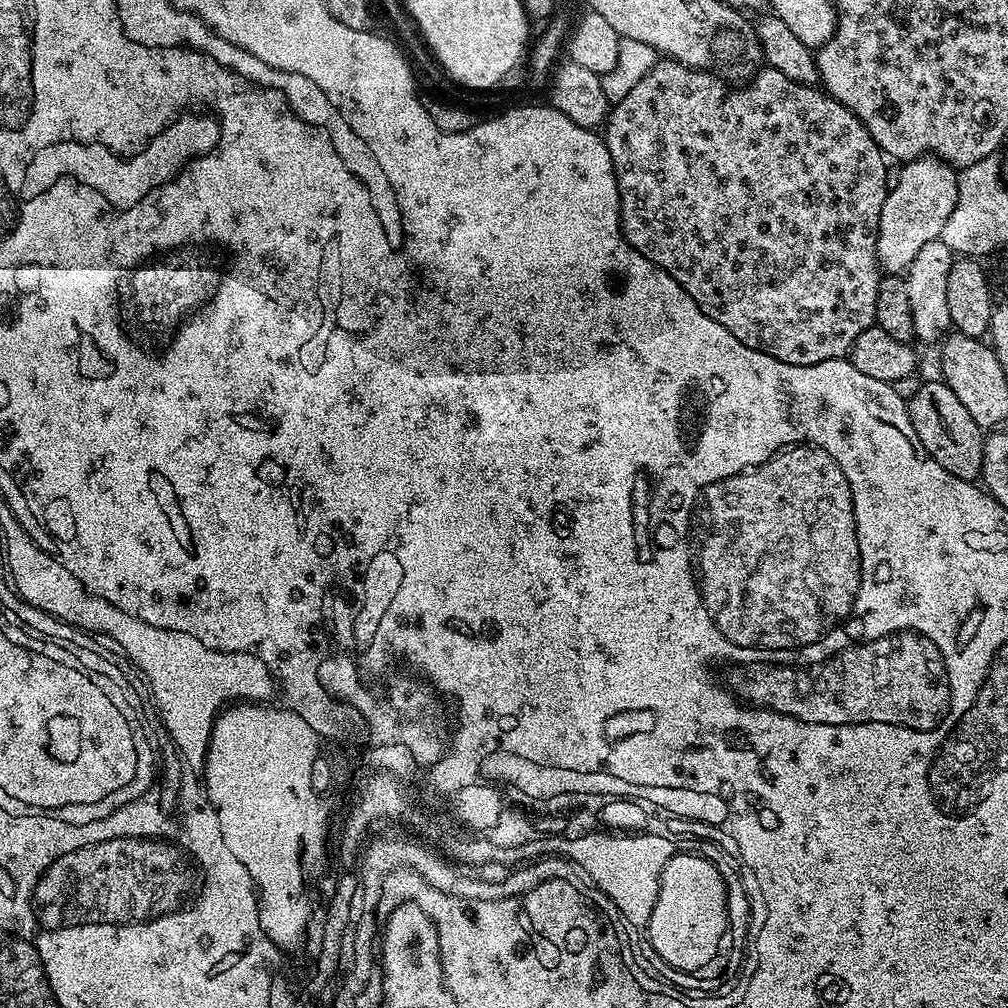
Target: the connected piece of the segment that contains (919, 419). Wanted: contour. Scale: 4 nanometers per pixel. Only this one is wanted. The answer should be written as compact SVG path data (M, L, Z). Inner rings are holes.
M935 379L926 381L913 394L912 400L910 396L907 401L914 432L918 434L918 442L922 442L934 462L938 462L958 478L975 481L984 470L985 429L980 428L974 418L970 418L970 410L962 406L958 394L954 394L954 390L950 390L943 379Z

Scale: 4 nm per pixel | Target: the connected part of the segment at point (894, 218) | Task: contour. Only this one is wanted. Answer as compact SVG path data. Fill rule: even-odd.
M921 156L918 160L905 163L900 177L895 177L894 183L888 189L888 197L882 206L882 214L878 222L876 235L876 257L881 269L888 274L903 273L914 262L918 250L926 246L926 242L934 242L942 234L942 226L946 226L946 218L950 218L954 210L954 202L958 200L957 173L949 165L929 156Z

